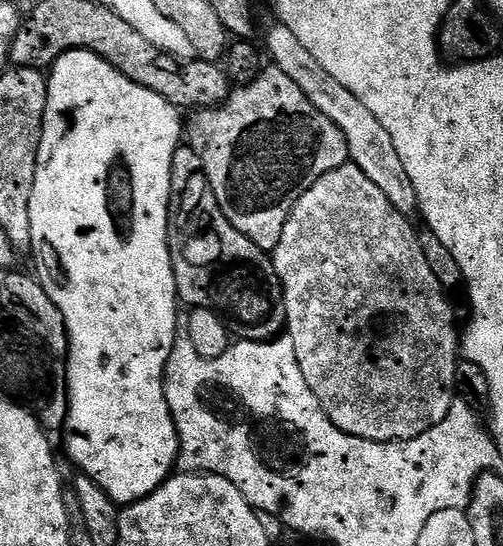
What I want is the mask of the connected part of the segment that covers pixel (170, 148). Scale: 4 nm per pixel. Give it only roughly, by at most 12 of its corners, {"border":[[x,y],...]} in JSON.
{"border":[[48,71],[35,277],[69,458],[118,507],[177,465],[182,111]]}

